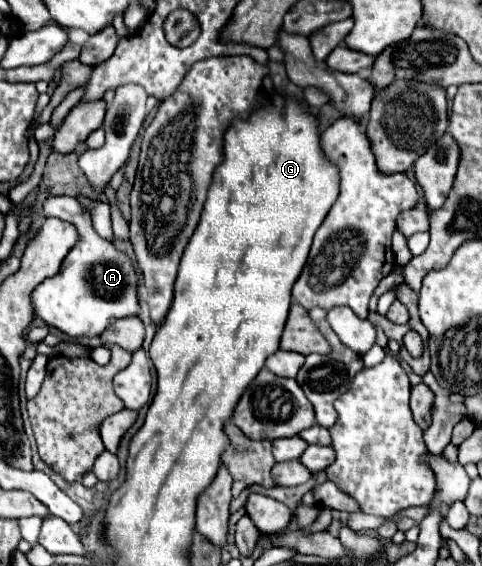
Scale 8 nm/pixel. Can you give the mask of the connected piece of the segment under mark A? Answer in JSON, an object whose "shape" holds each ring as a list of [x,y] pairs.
{"shape":[[[48,197],[44,203],[44,215],[70,221],[78,231],[78,243],[70,249],[62,261],[60,273],[46,279],[32,293],[36,317],[48,325],[60,329],[70,337],[96,337],[110,323],[122,317],[138,313],[136,281],[138,275],[130,259],[116,249],[116,245],[104,241],[92,227],[90,211],[78,199],[72,197]]]}

